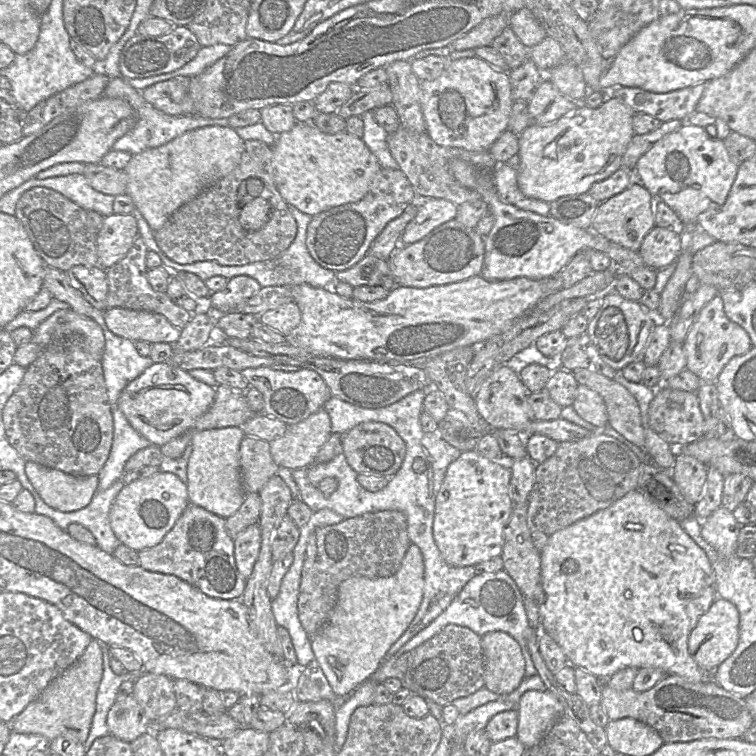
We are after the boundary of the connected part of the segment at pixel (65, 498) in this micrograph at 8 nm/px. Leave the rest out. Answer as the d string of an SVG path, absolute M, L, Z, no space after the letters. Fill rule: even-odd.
M26 461L25 473L41 499L61 512L87 506L98 487L98 475L74 476L32 461Z

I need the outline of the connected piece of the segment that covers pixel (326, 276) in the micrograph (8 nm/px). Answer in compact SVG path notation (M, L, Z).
M288 205L288 210L297 224L296 236L290 246L271 260L265 262L253 262L242 266L220 265L214 261L198 261L192 264L179 264L174 262L159 248L154 237L154 232L137 208L133 210L132 215L137 221L138 235L143 238L149 250L152 250L159 255L162 265L165 266L168 271L171 271L173 275L183 271L190 272L197 275L203 281L206 281L213 276L222 276L227 279L231 279L235 276L245 275L255 279L262 288L268 286L293 287L301 284L309 284L315 288L330 288L330 286L337 280L336 272L320 266L310 255L306 246L307 228L312 217L302 213L292 205Z

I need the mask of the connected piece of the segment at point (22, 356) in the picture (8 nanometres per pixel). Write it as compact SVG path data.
M69 307L54 312L33 331L29 343L17 347L14 363L28 368L53 341L75 336L82 337L87 343L87 350L101 362L105 348L101 326L91 317L81 315Z

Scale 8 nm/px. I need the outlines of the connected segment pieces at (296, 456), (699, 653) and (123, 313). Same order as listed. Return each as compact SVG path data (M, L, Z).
M323 408L291 425L283 436L269 442L272 459L289 470L314 465L318 451L331 434L331 421Z
M716 598L709 610L703 614L688 638L688 651L698 667L712 673L737 648L740 616L737 607L728 600Z
M110 308L104 310L104 319L111 332L133 342L175 345L181 334L181 329L173 326L165 316L150 311Z

